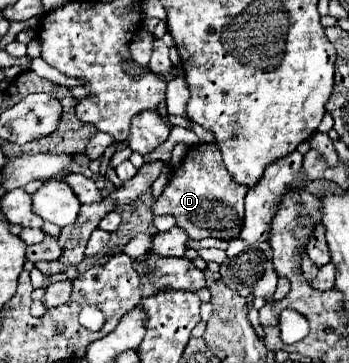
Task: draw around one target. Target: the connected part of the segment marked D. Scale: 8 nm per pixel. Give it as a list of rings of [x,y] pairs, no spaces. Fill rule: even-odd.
[[[199,143],[187,149],[185,161],[173,171],[171,181],[167,183],[163,195],[155,201],[153,213],[155,215],[173,215],[177,219],[177,225],[187,233],[189,239],[201,241],[207,237],[217,239],[235,239],[241,229],[241,217],[243,217],[243,199],[247,195],[247,189],[243,185],[235,185],[231,181],[231,175],[227,173],[219,147],[213,143]],[[223,207],[231,207],[235,215],[225,215],[221,211]]]

